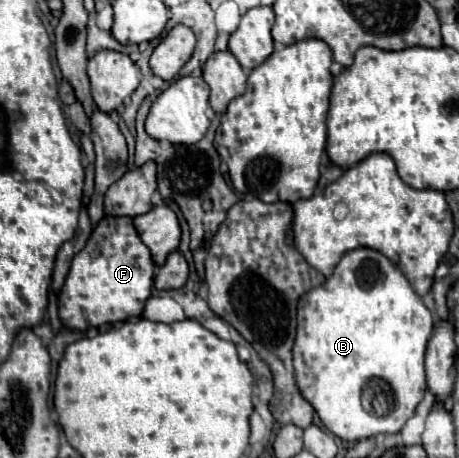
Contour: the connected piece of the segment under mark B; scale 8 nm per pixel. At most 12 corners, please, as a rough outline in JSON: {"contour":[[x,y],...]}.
{"contour":[[359,247],[297,305],[295,383],[343,441],[425,395],[433,315]]}

